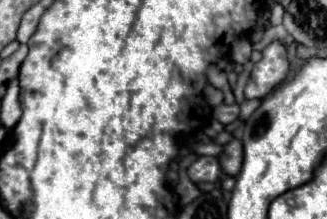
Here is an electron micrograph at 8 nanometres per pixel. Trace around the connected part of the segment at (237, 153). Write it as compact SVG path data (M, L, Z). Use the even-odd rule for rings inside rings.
M233 138L229 144L223 146L223 152L219 156L219 164L225 174L229 174L229 176L239 174L241 164L243 164L243 146L237 138Z

